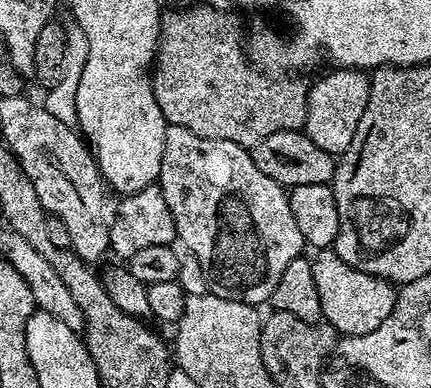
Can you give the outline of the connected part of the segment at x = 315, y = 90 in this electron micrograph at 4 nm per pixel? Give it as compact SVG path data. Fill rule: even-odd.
M333 68L325 77L320 77L308 90L308 110L306 123L302 132L314 139L322 151L339 155L350 147L354 140L354 131L358 131L358 119L362 119L362 111L366 111L366 103L370 99L370 77L362 69Z

